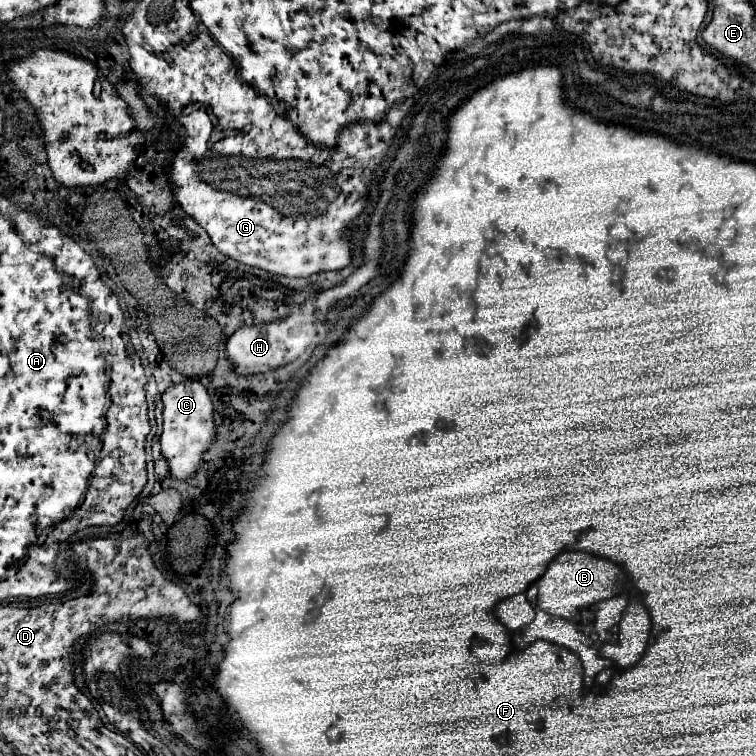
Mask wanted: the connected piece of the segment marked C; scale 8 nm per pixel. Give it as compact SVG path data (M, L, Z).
M186 380L186 382L170 386L162 394L162 402L164 402L164 412L162 412L164 432L162 432L162 440L160 440L162 454L168 460L172 476L178 480L188 480L196 474L196 470L202 462L204 450L208 450L208 446L212 444L214 406L212 406L212 400L206 392L206 386L202 382L196 382L196 380Z

